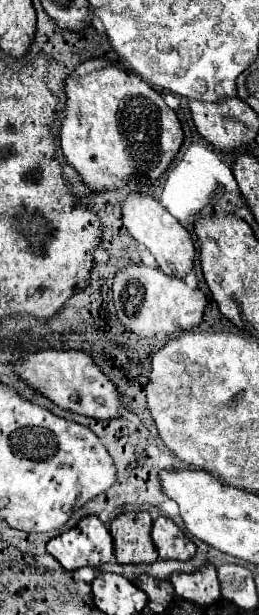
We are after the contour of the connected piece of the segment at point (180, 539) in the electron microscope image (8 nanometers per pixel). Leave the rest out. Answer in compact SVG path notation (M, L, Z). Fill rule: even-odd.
M158 517L152 525L152 541L162 559L192 559L196 553L196 545L176 527L172 519Z

